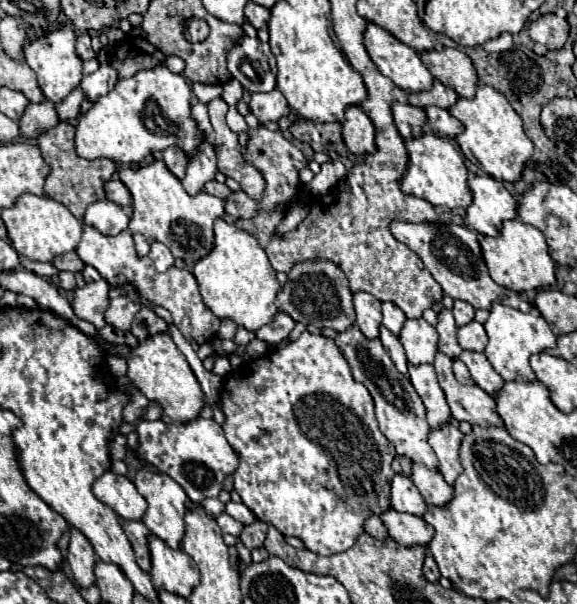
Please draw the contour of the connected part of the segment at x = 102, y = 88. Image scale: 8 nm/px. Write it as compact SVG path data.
M106 63L106 65L100 65L100 69L96 73L84 75L80 87L90 101L96 101L98 97L110 93L114 89L116 81L118 81L118 71L110 63Z

